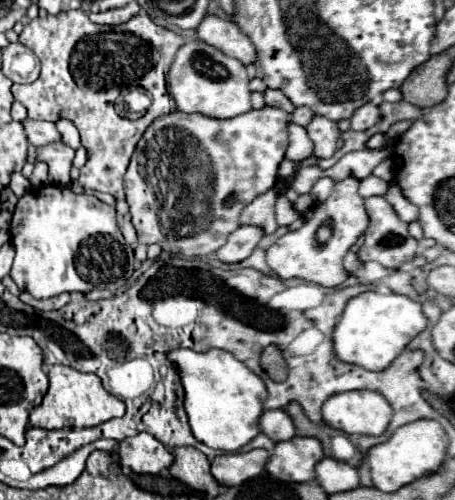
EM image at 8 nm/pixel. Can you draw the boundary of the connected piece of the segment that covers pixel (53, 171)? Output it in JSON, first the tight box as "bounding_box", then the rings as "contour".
{"bounding_box":[37,142,75,186],"contour":[[[63,142],[45,144],[37,150],[37,162],[45,162],[49,166],[49,182],[57,186],[67,186],[71,182],[69,170],[71,170],[73,156],[75,150],[71,150]]]}

